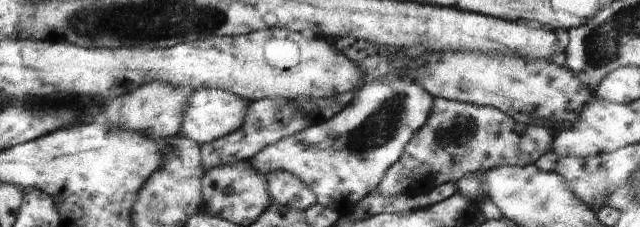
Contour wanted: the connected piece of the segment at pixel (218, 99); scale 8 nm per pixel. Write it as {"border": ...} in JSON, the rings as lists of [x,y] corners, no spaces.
{"border":[[[198,88],[189,95],[189,99],[185,103],[183,121],[181,121],[181,134],[197,145],[204,145],[215,141],[215,139],[226,137],[243,125],[248,105],[248,101],[233,95],[231,91]]]}

